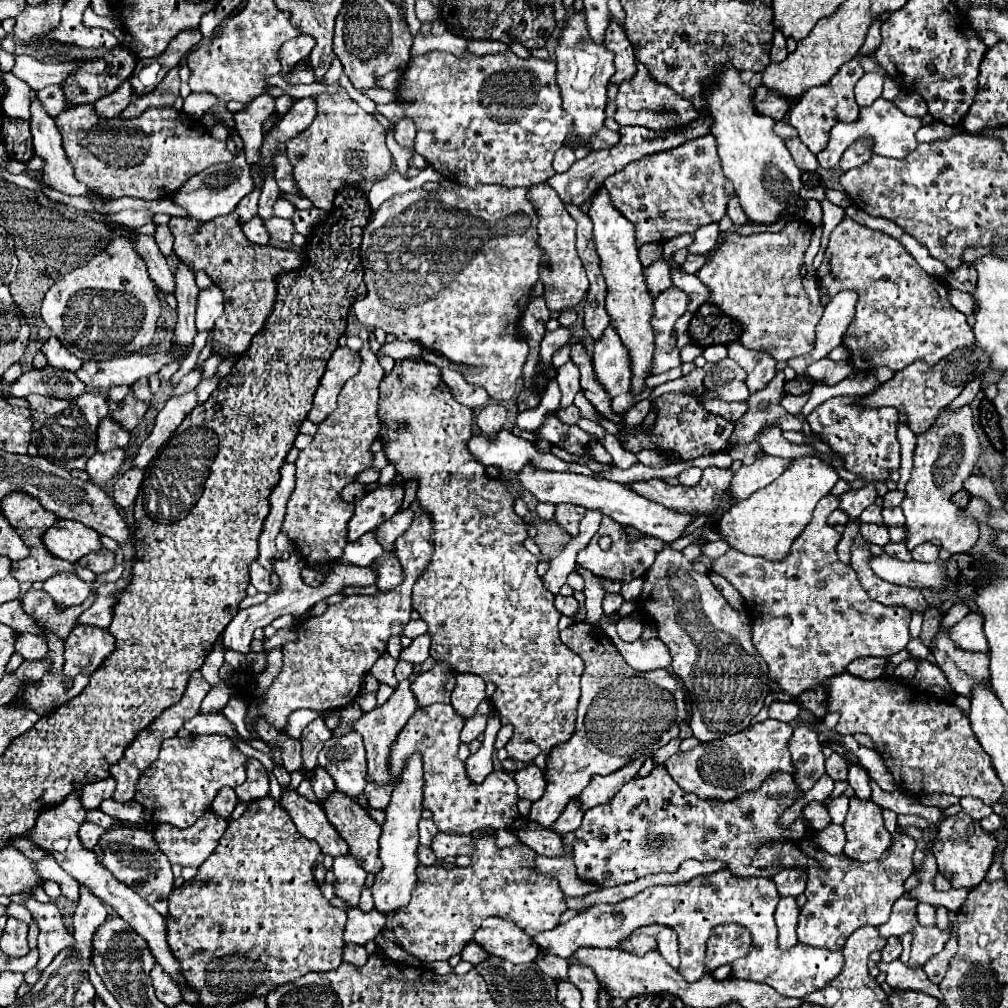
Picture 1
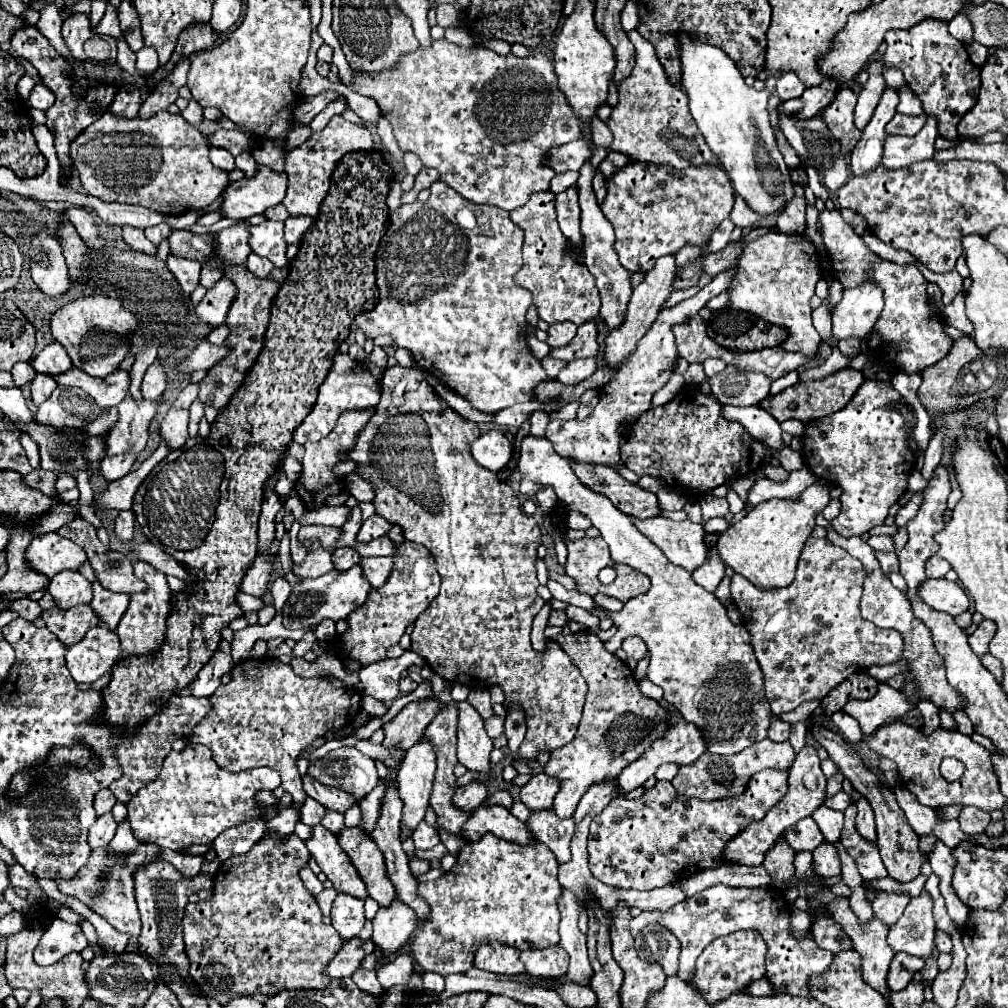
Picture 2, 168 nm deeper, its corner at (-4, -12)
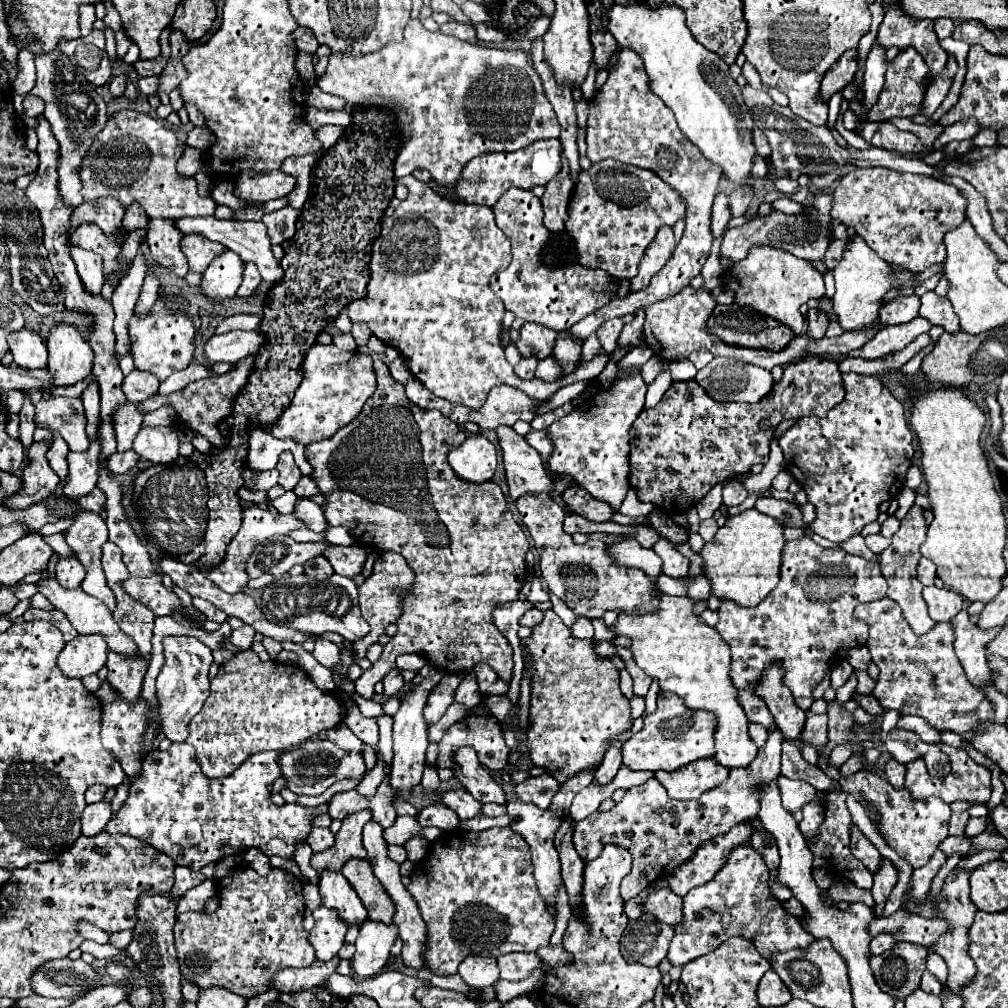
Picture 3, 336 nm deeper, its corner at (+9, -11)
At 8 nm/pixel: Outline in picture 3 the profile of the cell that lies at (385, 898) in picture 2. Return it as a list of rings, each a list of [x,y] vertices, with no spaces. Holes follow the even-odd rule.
[[[368,859],[346,861],[346,865],[342,869],[342,875],[350,881],[354,891],[362,899],[370,919],[382,921],[382,923],[390,923],[392,921],[394,903],[388,897],[388,893],[384,891],[384,887],[380,885],[380,881],[374,877]]]

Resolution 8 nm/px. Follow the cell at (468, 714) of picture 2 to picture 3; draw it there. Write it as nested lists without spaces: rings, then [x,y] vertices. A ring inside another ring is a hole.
[[[458,749],[456,751],[456,769],[454,777],[472,793],[472,797],[480,803],[504,803],[504,791],[502,787],[492,779],[488,769],[476,761],[476,751],[474,749]]]

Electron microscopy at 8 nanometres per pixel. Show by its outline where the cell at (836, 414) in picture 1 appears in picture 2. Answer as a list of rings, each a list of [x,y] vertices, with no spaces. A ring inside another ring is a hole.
[[[865,380],[843,410],[807,424],[801,440],[805,466],[821,482],[841,488],[841,512],[831,522],[837,534],[845,538],[861,536],[873,526],[883,524],[889,508],[905,494],[907,478],[915,466],[915,454],[907,444],[905,428],[915,428],[916,423],[913,408],[892,384]],[[895,402],[909,405],[913,418],[907,421],[901,412],[887,406]]]

